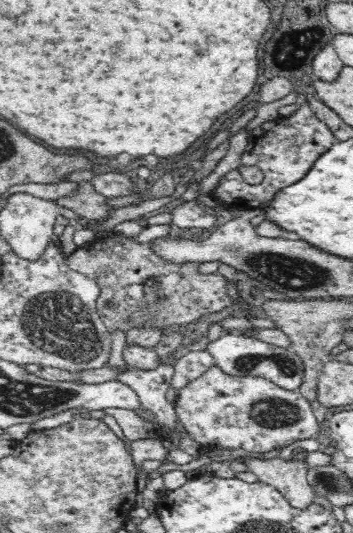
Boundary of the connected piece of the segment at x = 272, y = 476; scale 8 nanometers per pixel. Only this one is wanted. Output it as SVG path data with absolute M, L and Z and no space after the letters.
M306 451L294 454L289 461L280 456L263 459L241 457L241 463L257 476L259 481L268 483L282 492L293 508L305 509L313 502L314 490L308 482Z

